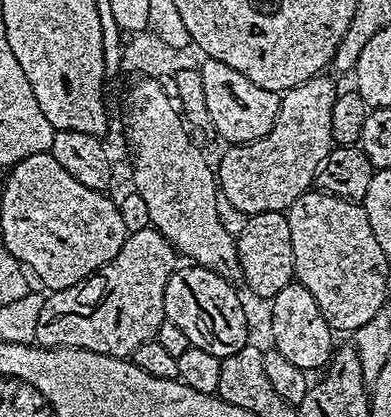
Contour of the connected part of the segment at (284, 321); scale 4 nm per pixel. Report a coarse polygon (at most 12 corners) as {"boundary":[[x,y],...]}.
{"boundary":[[298,283],[271,298],[271,344],[306,371],[332,360],[334,330]]}

